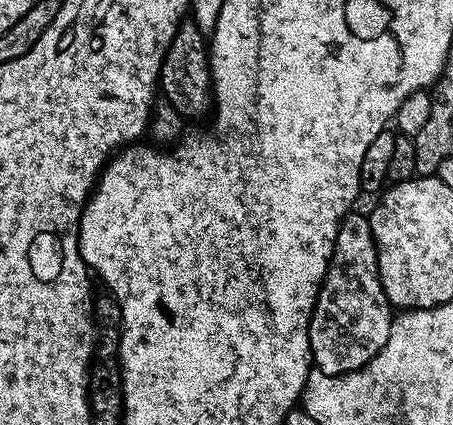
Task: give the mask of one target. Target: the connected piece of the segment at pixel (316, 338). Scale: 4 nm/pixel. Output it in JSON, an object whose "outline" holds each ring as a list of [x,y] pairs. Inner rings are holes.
{"outline":[[[351,212],[340,224],[330,267],[310,317],[310,356],[325,374],[347,374],[360,369],[390,335],[392,307],[378,275],[378,249],[365,213]]]}

